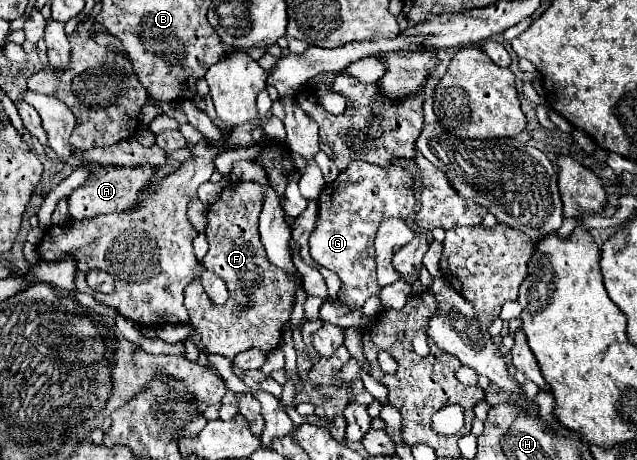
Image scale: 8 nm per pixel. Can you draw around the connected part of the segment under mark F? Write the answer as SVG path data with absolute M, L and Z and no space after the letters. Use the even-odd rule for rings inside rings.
M255 181L231 183L223 189L221 197L213 205L209 205L209 211L207 211L207 231L205 231L205 235L207 235L209 251L205 255L205 269L209 269L209 271L221 275L221 279L225 279L225 283L229 287L227 303L215 305L207 297L207 293L203 291L199 281L189 283L187 289L185 289L185 307L189 311L191 325L195 327L195 331L201 337L203 347L207 349L207 353L219 353L219 355L225 355L231 361L237 353L247 351L251 347L257 347L265 353L279 347L281 329L291 317L291 305L295 301L295 285L301 285L301 281L295 281L295 277L283 273L283 269L275 269L275 265L271 265L267 261L263 243L259 241L259 231L257 231L257 217L259 217L259 211L261 211L261 195L263 195L263 187ZM247 301L251 303L251 309L239 311L239 315L235 315L237 305L243 305Z

